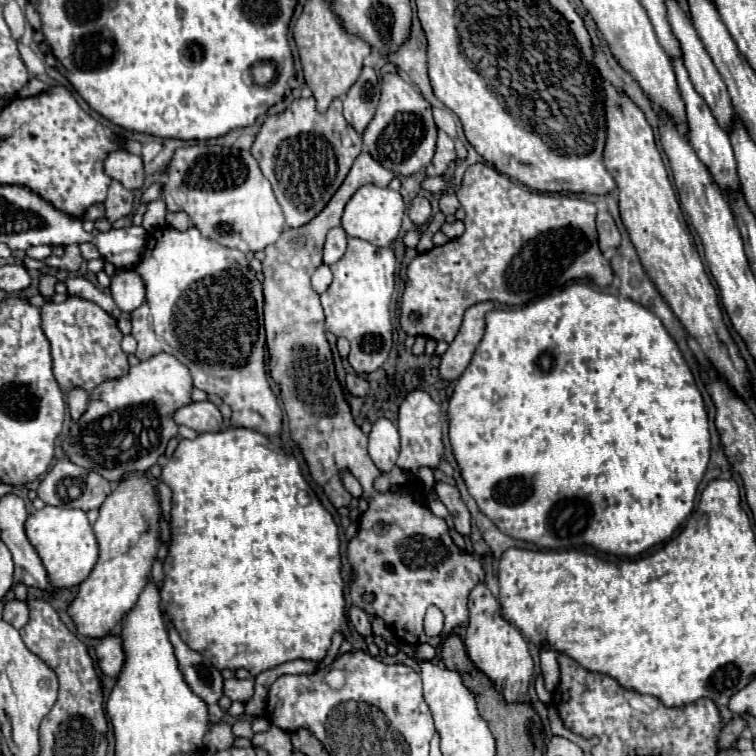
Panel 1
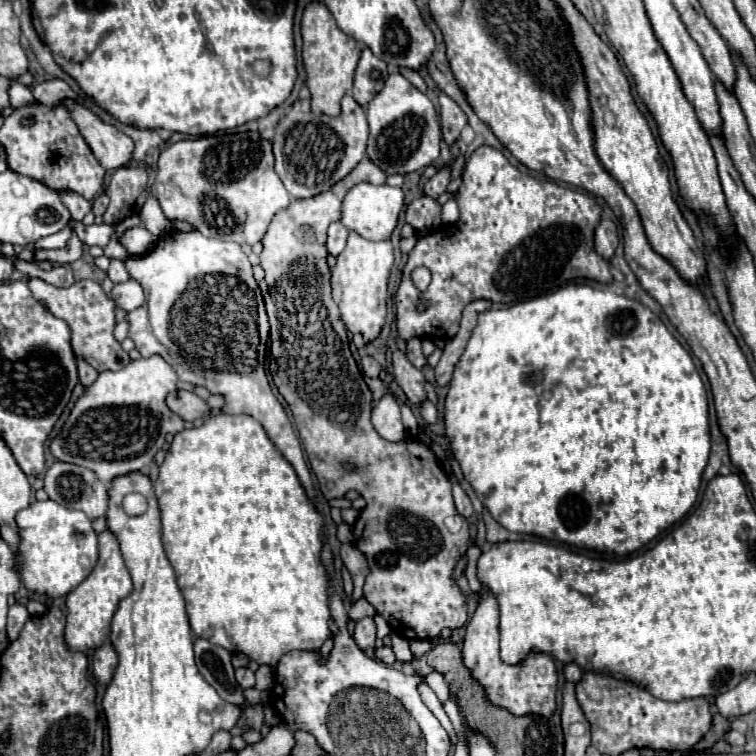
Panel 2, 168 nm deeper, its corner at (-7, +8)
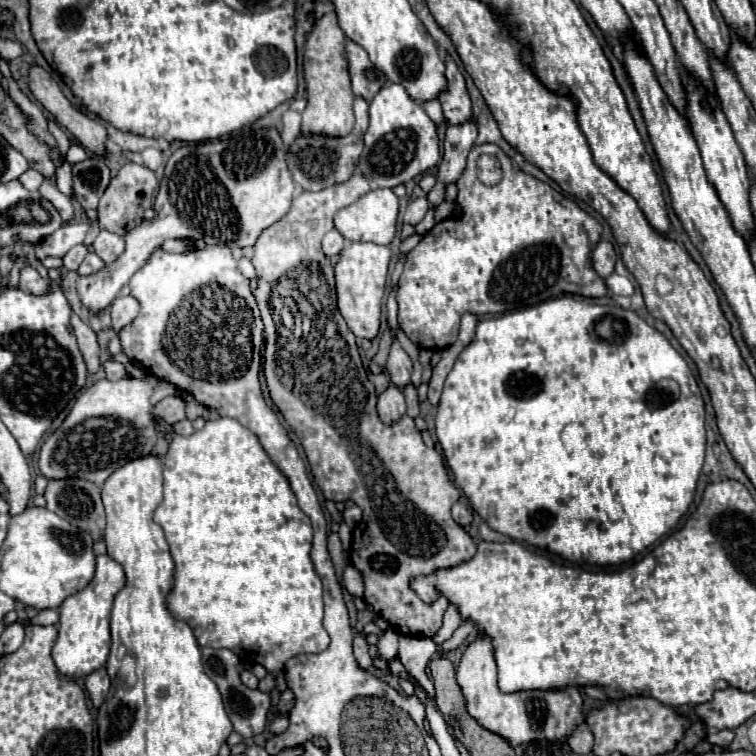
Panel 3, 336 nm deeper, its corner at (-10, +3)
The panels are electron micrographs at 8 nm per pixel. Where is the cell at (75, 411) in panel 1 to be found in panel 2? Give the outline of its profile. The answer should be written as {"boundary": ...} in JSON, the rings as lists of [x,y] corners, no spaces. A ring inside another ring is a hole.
{"boundary":[[[79,359],[79,361],[77,361],[77,367],[79,367],[79,381],[81,381],[85,387],[91,385],[91,383],[97,379],[97,375],[99,375],[85,359]]]}

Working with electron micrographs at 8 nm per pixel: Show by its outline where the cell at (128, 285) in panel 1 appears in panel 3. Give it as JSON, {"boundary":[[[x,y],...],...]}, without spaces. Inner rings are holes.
{"boundary":[[[118,296],[110,308],[112,328],[118,332],[126,324],[130,324],[138,316],[138,312],[140,312],[140,304],[134,296]]]}

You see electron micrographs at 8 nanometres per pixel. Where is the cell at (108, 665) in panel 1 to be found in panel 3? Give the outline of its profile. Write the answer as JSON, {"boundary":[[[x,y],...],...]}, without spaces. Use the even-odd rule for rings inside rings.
{"boundary":[[[98,668],[94,670],[88,678],[86,678],[86,688],[90,692],[90,698],[94,702],[94,706],[100,706],[104,702],[104,698],[110,692],[110,676],[106,674],[106,668]]]}

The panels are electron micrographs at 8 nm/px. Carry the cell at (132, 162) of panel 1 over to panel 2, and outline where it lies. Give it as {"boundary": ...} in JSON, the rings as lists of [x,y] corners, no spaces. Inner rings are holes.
{"boundary":[[[63,99],[61,103],[69,109],[71,119],[77,123],[87,145],[93,147],[93,155],[103,169],[117,169],[131,163],[133,141],[125,133],[103,123],[95,113],[73,99]]]}

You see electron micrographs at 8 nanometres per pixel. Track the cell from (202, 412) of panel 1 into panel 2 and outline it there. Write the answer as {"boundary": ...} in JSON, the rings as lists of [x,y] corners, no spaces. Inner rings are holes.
{"boundary":[[[171,391],[165,399],[167,407],[175,411],[183,421],[195,421],[197,417],[207,417],[209,407],[203,399],[189,391]]]}

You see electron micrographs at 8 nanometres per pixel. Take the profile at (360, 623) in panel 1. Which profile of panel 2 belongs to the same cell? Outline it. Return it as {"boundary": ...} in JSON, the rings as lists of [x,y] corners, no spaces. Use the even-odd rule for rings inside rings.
{"boundary":[[[365,617],[365,619],[359,619],[359,621],[357,621],[353,639],[355,639],[355,643],[357,643],[363,651],[375,647],[375,623],[373,623],[373,617]]]}

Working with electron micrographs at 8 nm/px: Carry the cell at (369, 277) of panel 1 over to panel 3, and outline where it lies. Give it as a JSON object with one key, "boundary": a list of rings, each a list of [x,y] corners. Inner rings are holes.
{"boundary":[[[352,242],[340,252],[340,260],[334,266],[338,310],[356,338],[374,340],[378,336],[390,258],[392,258],[392,252],[388,246],[378,246],[372,242]]]}

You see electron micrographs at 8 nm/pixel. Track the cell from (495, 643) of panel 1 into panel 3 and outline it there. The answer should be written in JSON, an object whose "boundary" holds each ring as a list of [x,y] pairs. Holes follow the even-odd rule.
{"boundary":[[[476,634],[476,638],[466,646],[464,656],[456,672],[458,684],[464,692],[470,716],[478,720],[480,726],[492,730],[506,738],[512,746],[530,740],[550,740],[558,742],[584,722],[582,716],[582,696],[576,686],[566,686],[558,690],[524,690],[524,692],[502,692],[498,688],[498,670],[494,658],[492,638],[486,634]]]}

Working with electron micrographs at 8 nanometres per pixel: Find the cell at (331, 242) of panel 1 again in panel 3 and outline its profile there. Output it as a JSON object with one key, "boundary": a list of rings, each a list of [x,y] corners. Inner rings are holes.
{"boundary":[[[330,230],[330,232],[324,236],[324,240],[322,240],[322,250],[324,250],[324,254],[326,254],[328,258],[332,258],[332,256],[340,254],[340,250],[344,248],[344,244],[346,244],[344,236],[342,236],[338,230]]]}

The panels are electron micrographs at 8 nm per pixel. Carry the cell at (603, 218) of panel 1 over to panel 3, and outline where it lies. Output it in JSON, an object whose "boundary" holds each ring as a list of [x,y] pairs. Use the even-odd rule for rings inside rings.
{"boundary":[[[600,240],[598,246],[592,252],[592,262],[594,262],[594,270],[602,276],[608,278],[614,272],[614,264],[616,264],[616,252],[614,246],[608,240]]]}

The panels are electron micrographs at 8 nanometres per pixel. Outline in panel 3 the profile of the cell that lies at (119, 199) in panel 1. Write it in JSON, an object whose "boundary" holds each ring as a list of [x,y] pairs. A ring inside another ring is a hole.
{"boundary":[[[128,162],[120,168],[120,172],[110,180],[106,192],[100,198],[98,204],[98,226],[102,230],[114,232],[114,234],[126,234],[134,226],[138,226],[144,218],[144,210],[154,204],[154,196],[158,190],[158,180],[152,170],[138,166],[134,162]]]}

